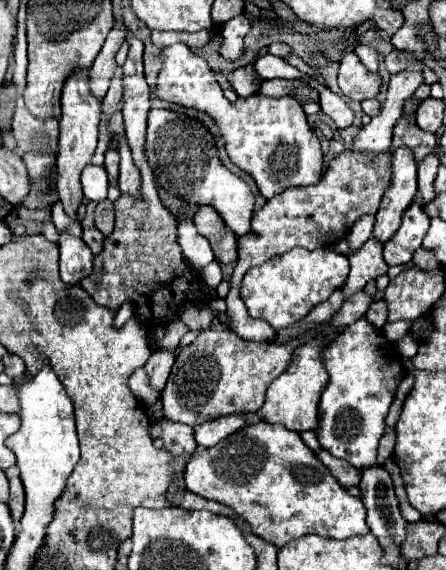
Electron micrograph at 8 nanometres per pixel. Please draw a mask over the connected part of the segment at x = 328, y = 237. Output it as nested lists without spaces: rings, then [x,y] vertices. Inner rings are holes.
[[[344,151],[330,163],[320,183],[308,187],[290,187],[280,195],[268,199],[266,205],[258,213],[254,213],[250,231],[244,237],[238,237],[238,261],[230,279],[230,293],[226,297],[228,327],[236,335],[242,335],[244,339],[258,343],[274,341],[276,337],[276,331],[270,329],[266,321],[248,315],[246,305],[240,299],[240,281],[244,273],[254,265],[268,261],[268,257],[276,257],[278,253],[286,253],[294,247],[304,247],[304,249],[330,247],[336,239],[348,233],[356,217],[378,211],[380,199],[390,183],[390,171],[392,171],[390,153],[382,153],[380,157],[368,157],[356,151]]]

